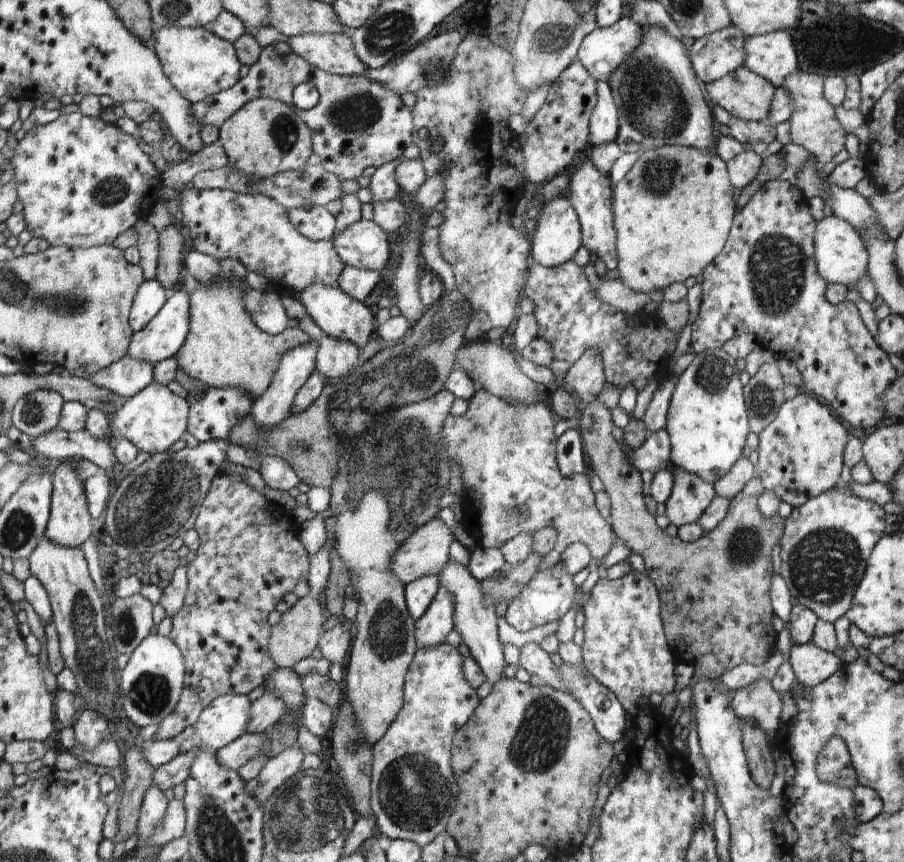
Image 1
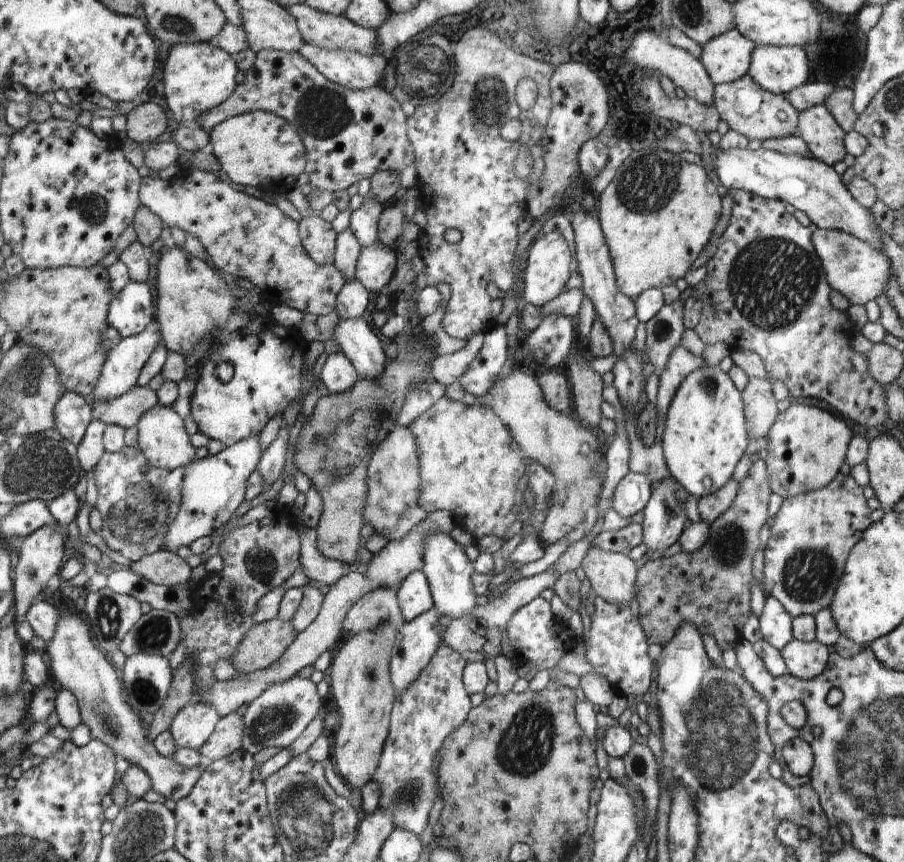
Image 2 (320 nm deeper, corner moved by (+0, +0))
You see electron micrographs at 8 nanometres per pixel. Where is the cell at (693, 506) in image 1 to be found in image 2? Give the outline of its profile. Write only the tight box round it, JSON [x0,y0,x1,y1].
[641,476,690,552]

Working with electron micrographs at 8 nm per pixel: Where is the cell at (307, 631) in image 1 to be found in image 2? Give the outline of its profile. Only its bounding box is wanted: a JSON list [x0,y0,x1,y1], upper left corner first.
[231,618,296,675]

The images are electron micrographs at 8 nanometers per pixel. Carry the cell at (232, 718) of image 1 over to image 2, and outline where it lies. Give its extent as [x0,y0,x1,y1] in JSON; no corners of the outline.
[169,699,222,750]

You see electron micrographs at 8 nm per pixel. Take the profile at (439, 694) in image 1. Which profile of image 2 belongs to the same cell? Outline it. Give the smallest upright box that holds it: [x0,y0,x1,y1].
[373,644,470,837]

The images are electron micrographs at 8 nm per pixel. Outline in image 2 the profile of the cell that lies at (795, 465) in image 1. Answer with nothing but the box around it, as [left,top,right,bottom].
[765,400,852,498]

